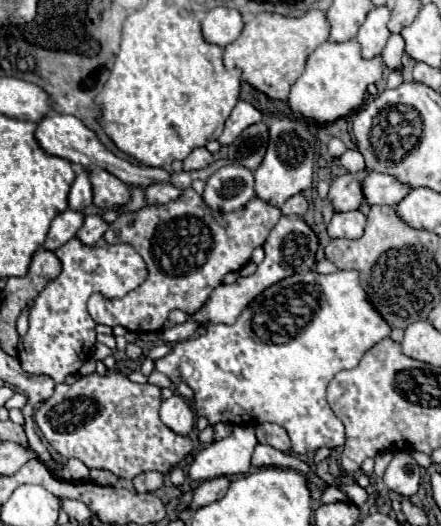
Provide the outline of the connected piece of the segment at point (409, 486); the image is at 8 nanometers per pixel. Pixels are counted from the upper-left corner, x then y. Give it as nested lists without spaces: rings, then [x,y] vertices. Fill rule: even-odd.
[[[395,453],[383,475],[383,483],[399,495],[413,497],[421,483],[421,467],[407,453]]]

